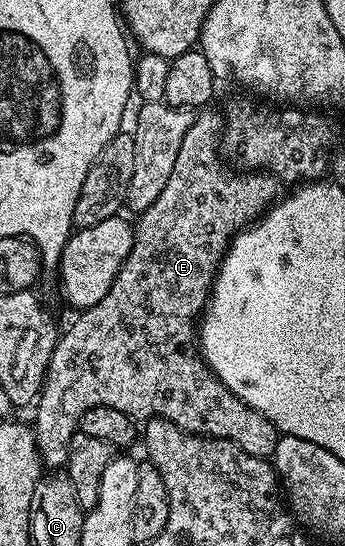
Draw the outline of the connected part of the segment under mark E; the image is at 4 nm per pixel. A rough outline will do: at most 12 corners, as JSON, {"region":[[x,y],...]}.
{"region":[[194,114],[105,299],[64,328],[33,405],[44,466],[89,407],[274,458],[203,362],[232,237],[280,196]]}

